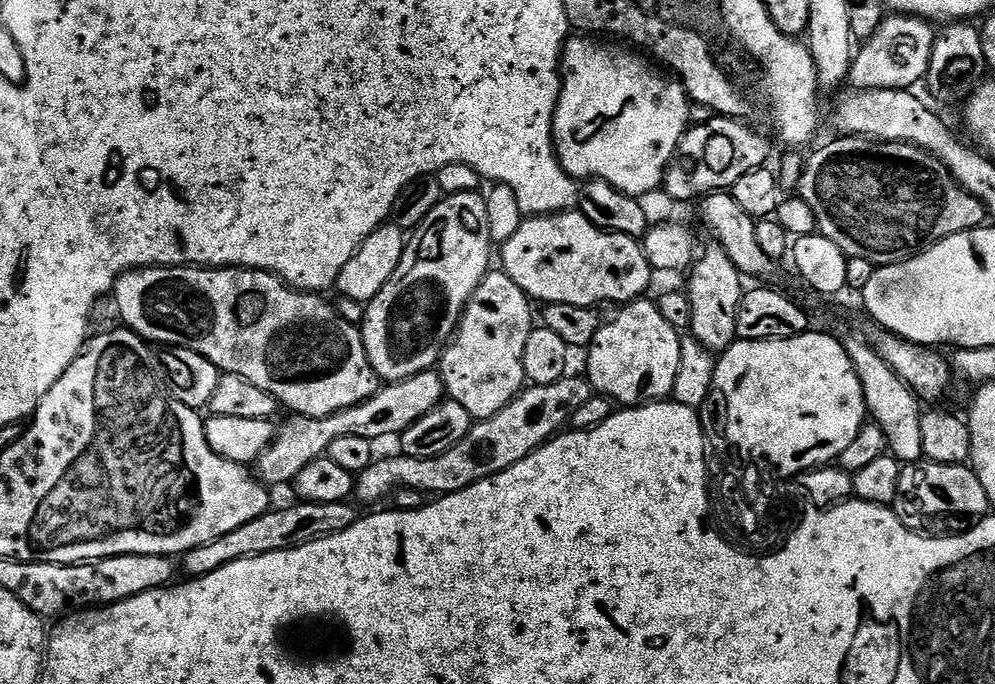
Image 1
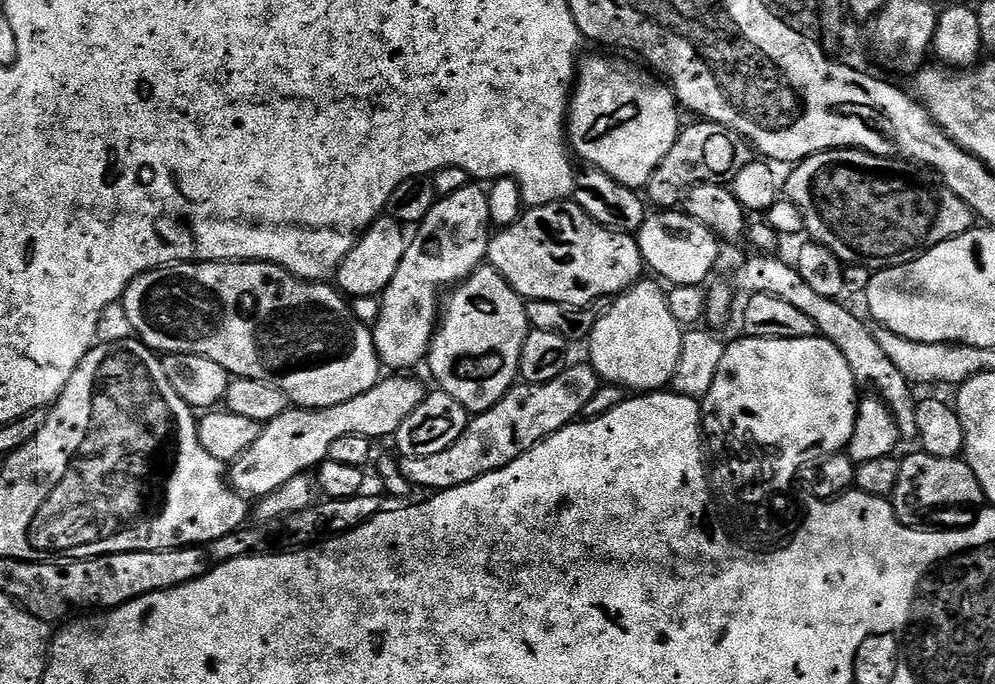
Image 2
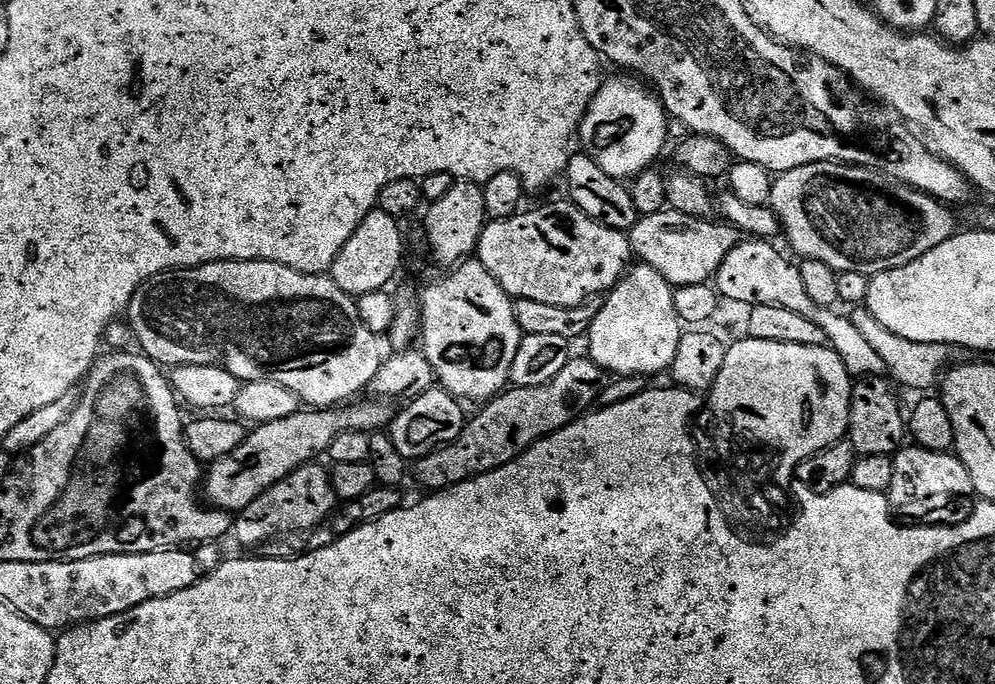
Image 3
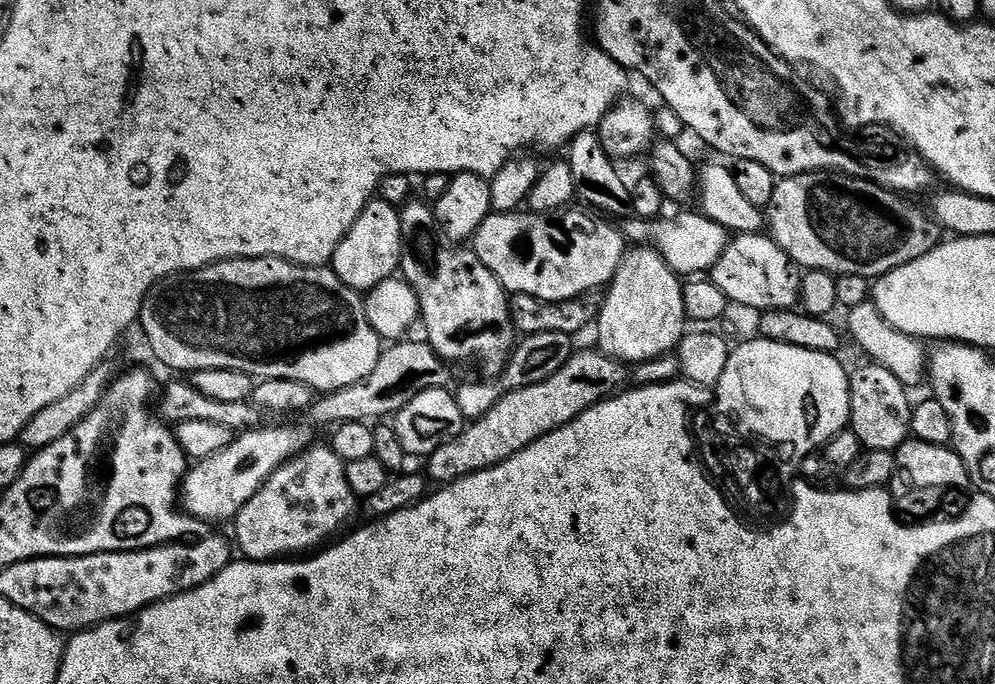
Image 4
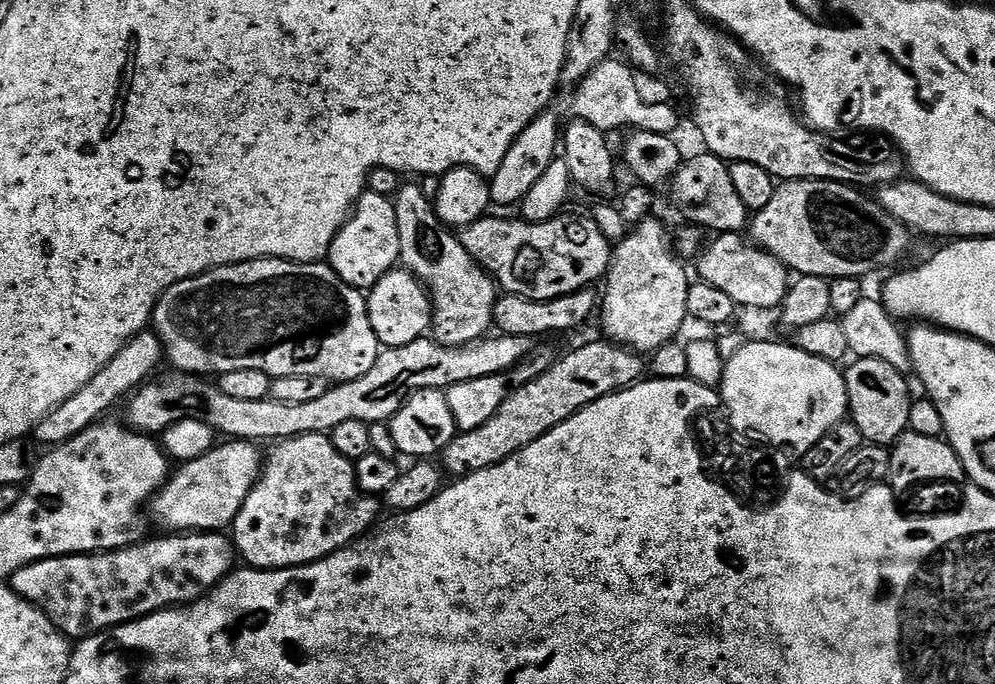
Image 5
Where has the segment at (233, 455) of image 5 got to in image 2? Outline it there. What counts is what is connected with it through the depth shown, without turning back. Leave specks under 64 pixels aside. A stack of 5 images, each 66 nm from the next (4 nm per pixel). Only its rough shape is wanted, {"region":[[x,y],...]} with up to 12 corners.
{"region":[[408,374],[325,408],[289,406],[226,475],[245,498],[274,494],[348,434],[379,442],[418,410]]}

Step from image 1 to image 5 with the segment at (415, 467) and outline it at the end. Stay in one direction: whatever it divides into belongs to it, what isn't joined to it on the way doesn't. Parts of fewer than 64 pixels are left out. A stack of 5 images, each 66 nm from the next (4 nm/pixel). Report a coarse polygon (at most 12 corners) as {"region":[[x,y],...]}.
{"region":[[604,338],[563,353],[490,422],[444,447],[449,477],[518,454],[631,388],[641,353]]}

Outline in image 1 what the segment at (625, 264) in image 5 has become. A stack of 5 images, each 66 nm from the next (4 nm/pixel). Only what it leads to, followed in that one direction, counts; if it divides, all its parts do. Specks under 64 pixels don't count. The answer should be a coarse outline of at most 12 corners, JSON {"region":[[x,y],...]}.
{"region":[[655,299],[601,323],[586,379],[620,406],[671,397],[681,333]]}

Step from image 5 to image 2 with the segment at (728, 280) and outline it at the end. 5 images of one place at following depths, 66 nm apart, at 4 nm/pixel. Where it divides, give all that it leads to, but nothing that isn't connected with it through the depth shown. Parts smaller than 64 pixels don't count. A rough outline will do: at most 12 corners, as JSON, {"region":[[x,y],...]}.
{"region":[[752,254],[744,294],[790,302],[846,358],[857,385],[916,440],[913,385],[874,342],[869,321],[822,298],[791,263]]}

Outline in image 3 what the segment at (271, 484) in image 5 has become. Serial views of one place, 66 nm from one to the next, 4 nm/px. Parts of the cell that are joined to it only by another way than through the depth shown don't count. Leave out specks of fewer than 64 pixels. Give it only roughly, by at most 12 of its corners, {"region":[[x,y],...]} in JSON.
{"region":[[304,464],[234,520],[256,548],[319,528],[338,501],[327,467]]}

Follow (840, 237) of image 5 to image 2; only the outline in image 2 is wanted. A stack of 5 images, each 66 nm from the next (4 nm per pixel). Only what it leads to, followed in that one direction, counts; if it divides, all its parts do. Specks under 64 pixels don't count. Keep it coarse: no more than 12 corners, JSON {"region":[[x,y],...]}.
{"region":[[835,148],[789,171],[803,231],[845,266],[971,232],[939,179]]}

